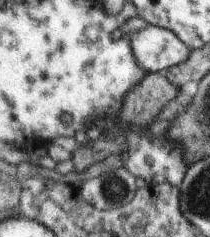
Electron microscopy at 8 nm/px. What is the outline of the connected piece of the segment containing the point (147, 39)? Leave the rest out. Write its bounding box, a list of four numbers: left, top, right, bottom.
[132,24,193,73]

